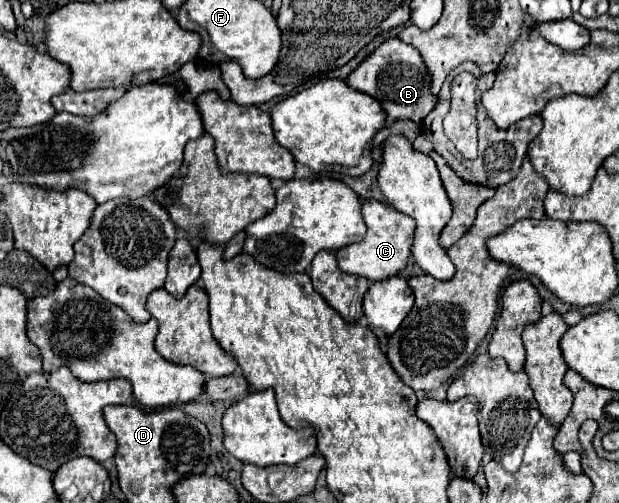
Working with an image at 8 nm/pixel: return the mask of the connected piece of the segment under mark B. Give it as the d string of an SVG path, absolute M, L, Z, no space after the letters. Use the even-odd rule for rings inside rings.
M400 38L386 40L376 48L346 80L348 86L362 90L376 98L386 110L390 120L412 120L420 124L440 102L438 96L430 92L430 76L426 72L424 60L414 46L402 42Z

